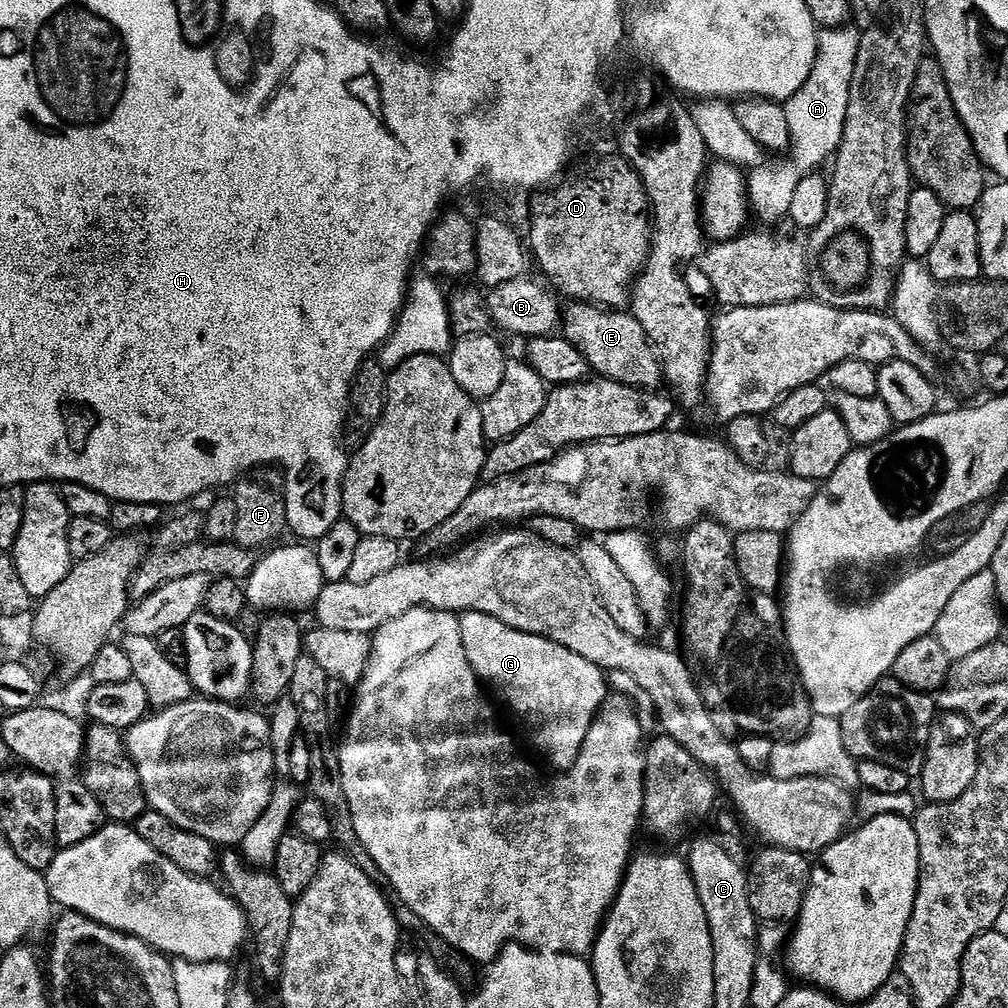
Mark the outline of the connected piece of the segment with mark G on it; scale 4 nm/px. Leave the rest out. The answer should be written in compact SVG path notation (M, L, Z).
M461 612L459 618L462 646L476 675L489 689L497 688L501 698L532 723L536 748L556 767L553 769L572 768L597 712L607 701L605 669L578 658L566 646L514 630L485 612Z

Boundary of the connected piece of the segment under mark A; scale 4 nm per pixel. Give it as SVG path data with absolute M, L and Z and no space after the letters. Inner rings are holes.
M852 26L830 28L819 33L814 70L810 70L806 86L802 86L802 90L798 90L798 94L791 96L784 104L786 122L790 122L792 157L772 165L765 162L751 169L746 176L749 201L764 223L787 221L790 201L794 198L794 190L798 190L798 182L820 170L827 160L829 163L840 149L859 45L857 29L852 29Z

